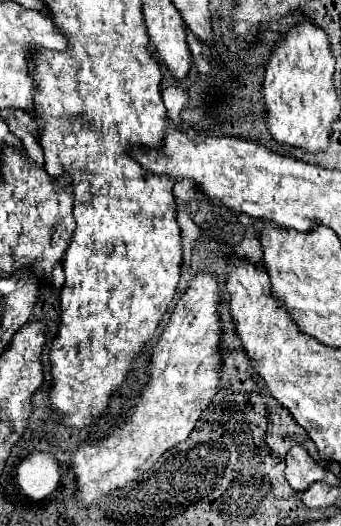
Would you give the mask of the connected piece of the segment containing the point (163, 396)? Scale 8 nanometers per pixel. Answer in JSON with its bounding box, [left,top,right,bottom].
[72,272,220,506]

